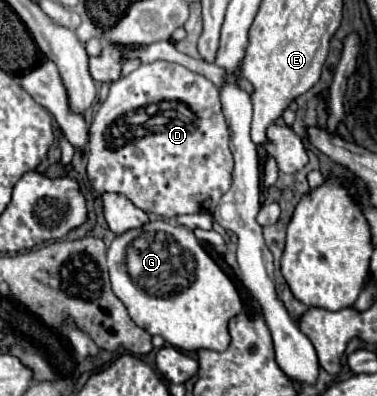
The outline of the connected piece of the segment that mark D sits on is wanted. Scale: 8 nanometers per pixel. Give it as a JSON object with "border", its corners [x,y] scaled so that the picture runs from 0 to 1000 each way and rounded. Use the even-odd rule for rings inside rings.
{"border":[[[408,154],[292,210],[292,235],[239,316],[228,442],[265,497],[271,487],[324,487],[387,538],[424,548],[472,548],[488,538],[562,543],[568,518],[578,518],[584,497],[615,467],[621,402],[605,356],[610,336],[584,275],[578,220],[472,159]],[[430,255],[446,255],[446,275],[414,275]]]}

